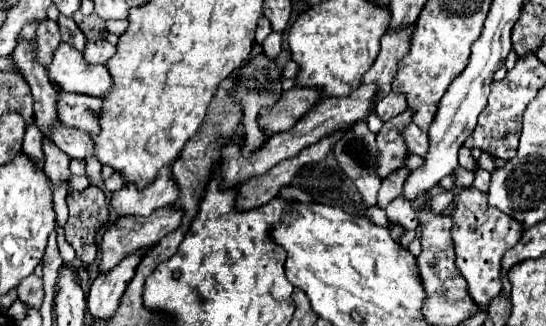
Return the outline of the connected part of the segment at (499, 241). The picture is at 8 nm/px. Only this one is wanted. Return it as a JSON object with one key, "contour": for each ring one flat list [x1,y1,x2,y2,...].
{"contour":[[469,188,457,198,457,208,453,212,455,226,453,228,453,242,455,242,455,254,457,254,457,268,461,270,463,278,467,280,467,288,471,298,483,308,493,300,493,296,501,294,501,258,503,254,513,248,521,234,523,234,523,224,517,222,513,216,507,216,505,212,491,208,487,202,487,194]]}

